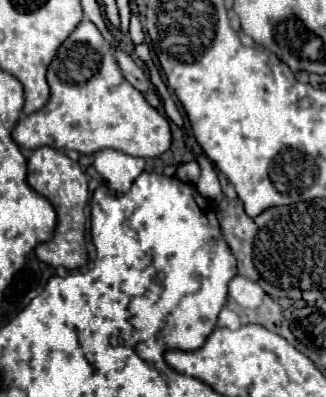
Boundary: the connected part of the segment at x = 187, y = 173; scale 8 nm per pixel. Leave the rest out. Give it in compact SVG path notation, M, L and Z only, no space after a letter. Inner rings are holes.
M190 162L190 164L182 164L176 172L176 176L182 180L182 182L188 182L188 184L196 184L198 178L200 178L200 166L196 162Z

